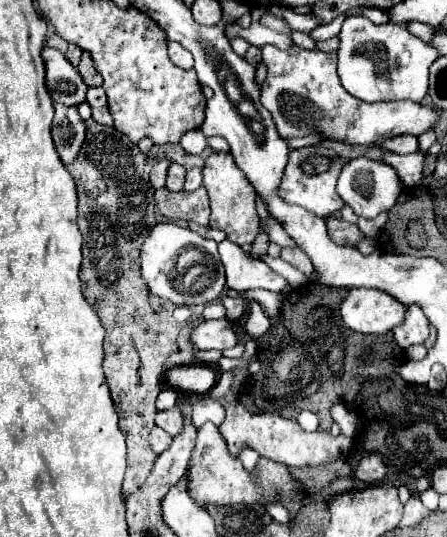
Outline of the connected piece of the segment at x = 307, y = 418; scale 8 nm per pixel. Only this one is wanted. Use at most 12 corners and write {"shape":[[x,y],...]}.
{"shape":[[301,412],[297,416],[301,428],[315,432],[319,426],[317,414]]}

